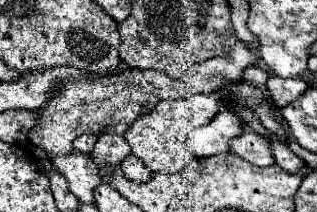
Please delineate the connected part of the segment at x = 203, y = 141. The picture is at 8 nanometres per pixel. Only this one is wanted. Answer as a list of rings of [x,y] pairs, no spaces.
[[[233,112],[217,114],[209,124],[193,130],[189,134],[189,146],[198,158],[215,156],[221,152],[229,152],[227,140],[233,136],[241,136],[241,118]]]

